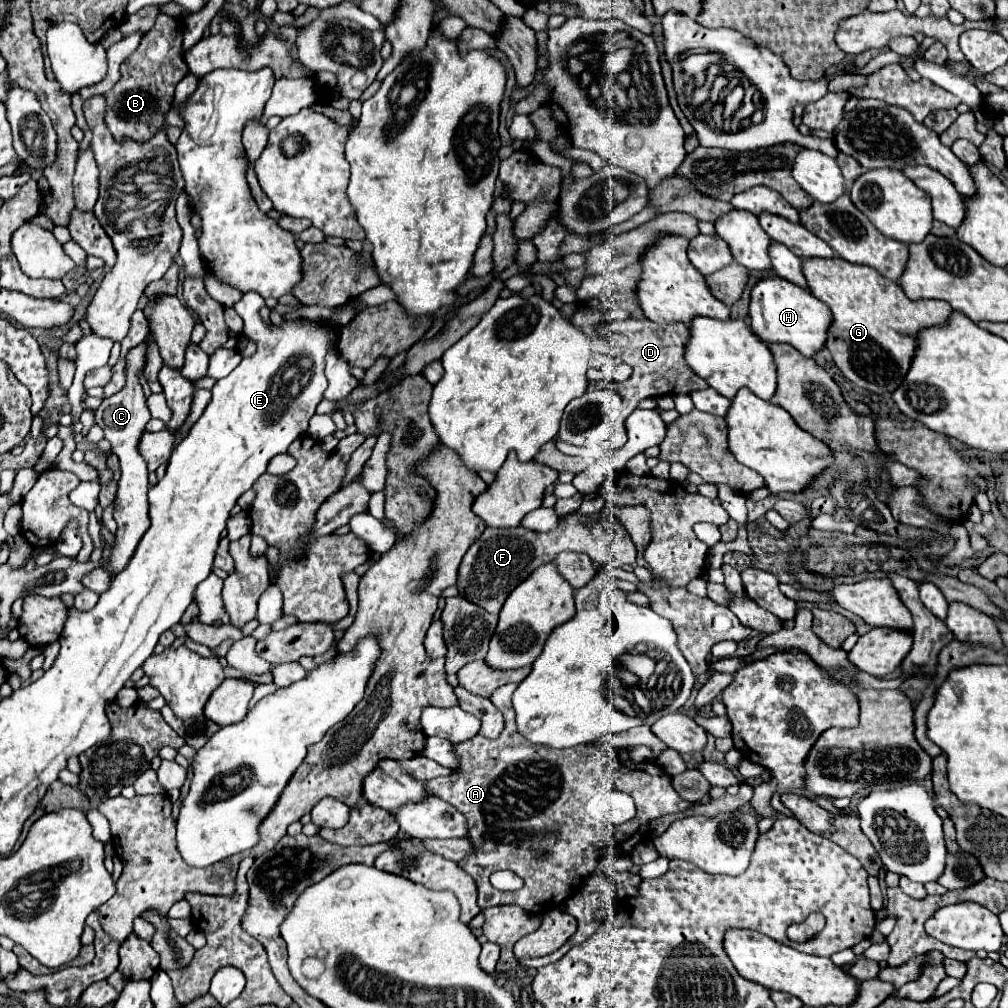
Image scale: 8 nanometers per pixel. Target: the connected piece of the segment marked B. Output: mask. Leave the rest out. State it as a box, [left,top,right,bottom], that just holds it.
[105,12,189,140]

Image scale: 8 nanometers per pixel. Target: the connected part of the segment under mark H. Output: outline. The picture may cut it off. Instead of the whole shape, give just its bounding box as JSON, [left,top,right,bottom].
[749,276,831,356]

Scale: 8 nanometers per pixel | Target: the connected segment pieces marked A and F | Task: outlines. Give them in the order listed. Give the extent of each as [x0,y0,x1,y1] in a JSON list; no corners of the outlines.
[[431,684,693,914],[457,514,637,614]]

